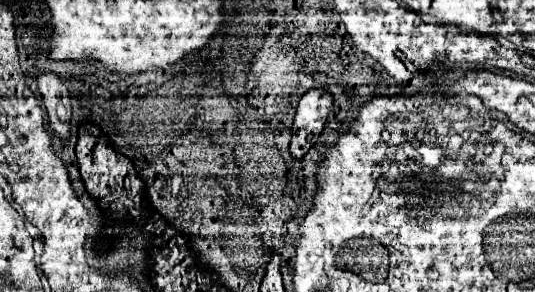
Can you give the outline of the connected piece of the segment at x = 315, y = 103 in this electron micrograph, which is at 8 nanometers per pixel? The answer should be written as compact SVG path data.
M310 89L306 95L302 95L292 125L290 153L294 159L302 159L308 149L318 141L330 109L332 95L328 95L326 91Z

